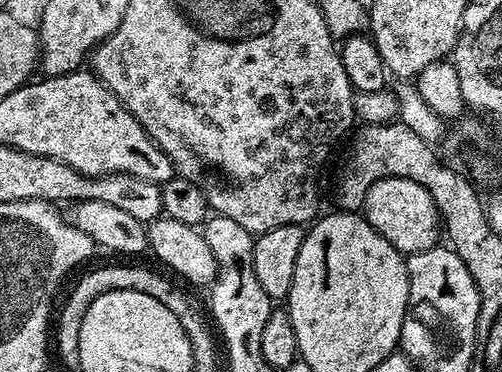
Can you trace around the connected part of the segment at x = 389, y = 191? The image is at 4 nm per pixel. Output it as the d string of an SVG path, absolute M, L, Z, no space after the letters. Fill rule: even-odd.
M384 177L366 191L362 215L399 253L409 254L433 249L442 237L440 212L426 187L405 177Z

